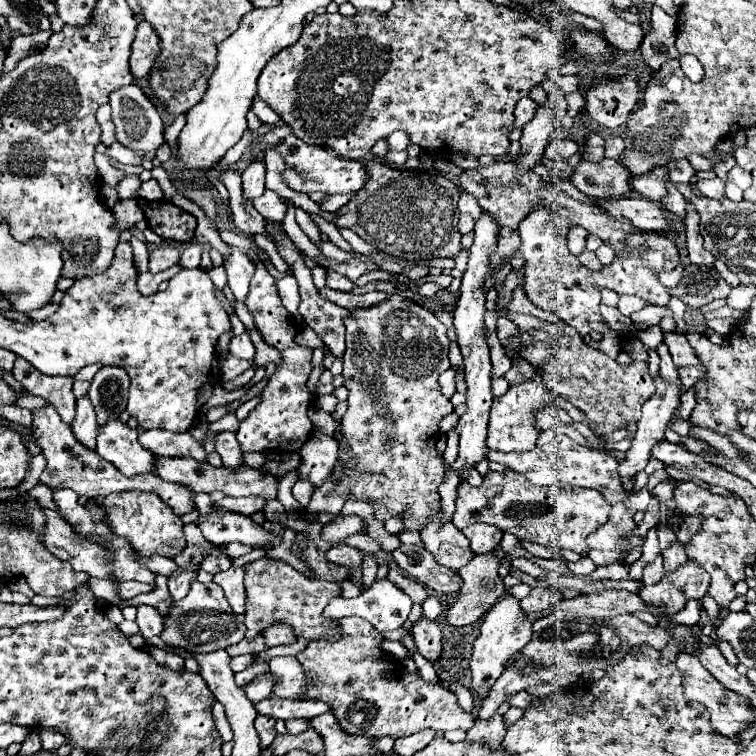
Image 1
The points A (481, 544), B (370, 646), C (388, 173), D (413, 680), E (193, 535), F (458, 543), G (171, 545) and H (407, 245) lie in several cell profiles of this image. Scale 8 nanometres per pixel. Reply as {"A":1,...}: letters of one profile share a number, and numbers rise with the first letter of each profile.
{"A":1,"B":2,"C":3,"D":2,"E":4,"F":5,"G":6,"H":3}

